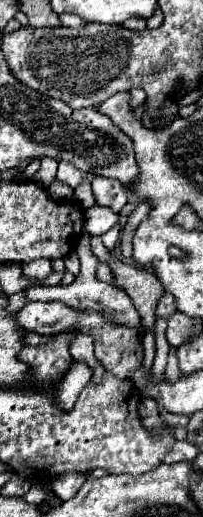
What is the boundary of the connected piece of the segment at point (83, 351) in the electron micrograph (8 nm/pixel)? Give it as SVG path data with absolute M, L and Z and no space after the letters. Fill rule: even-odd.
M79 334L70 343L70 353L76 361L86 361L94 369L92 381L100 383L105 372L104 367L94 355L94 339L91 335Z

